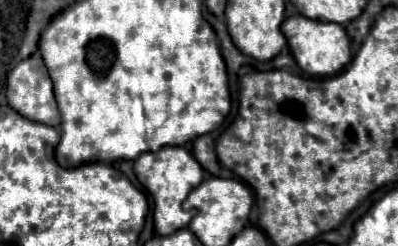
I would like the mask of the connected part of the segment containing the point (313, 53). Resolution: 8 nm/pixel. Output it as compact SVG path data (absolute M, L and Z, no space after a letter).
M291 16L281 24L281 32L285 32L289 50L297 60L299 68L311 76L333 76L341 72L351 60L349 38L341 24L333 24L333 22L325 24L319 20L309 20L305 16Z

